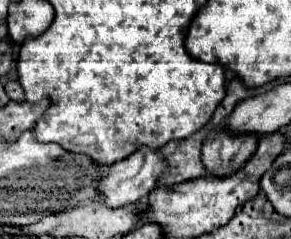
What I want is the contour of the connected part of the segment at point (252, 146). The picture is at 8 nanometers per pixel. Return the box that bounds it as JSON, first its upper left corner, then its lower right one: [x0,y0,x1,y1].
[202,130,258,178]

